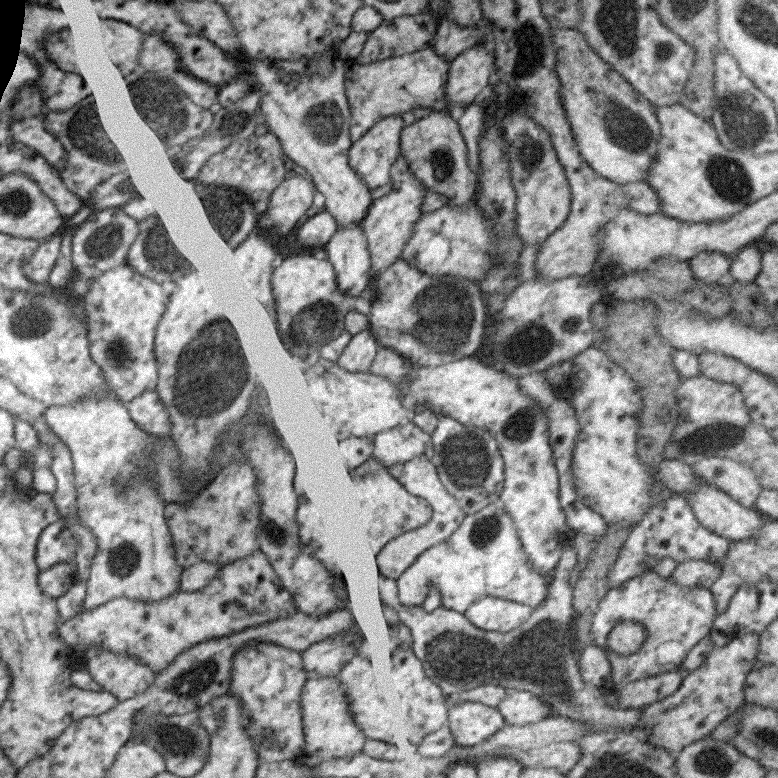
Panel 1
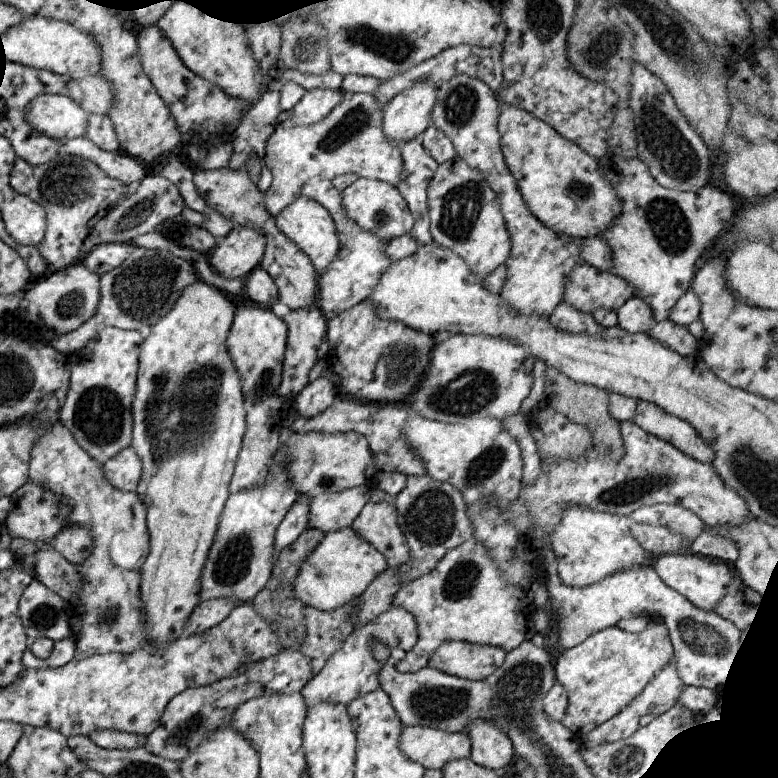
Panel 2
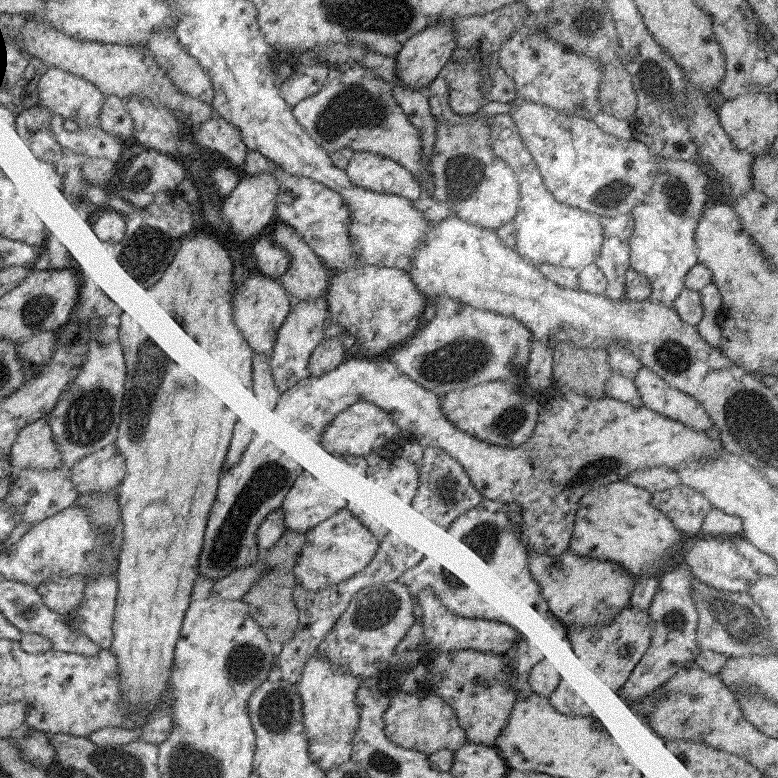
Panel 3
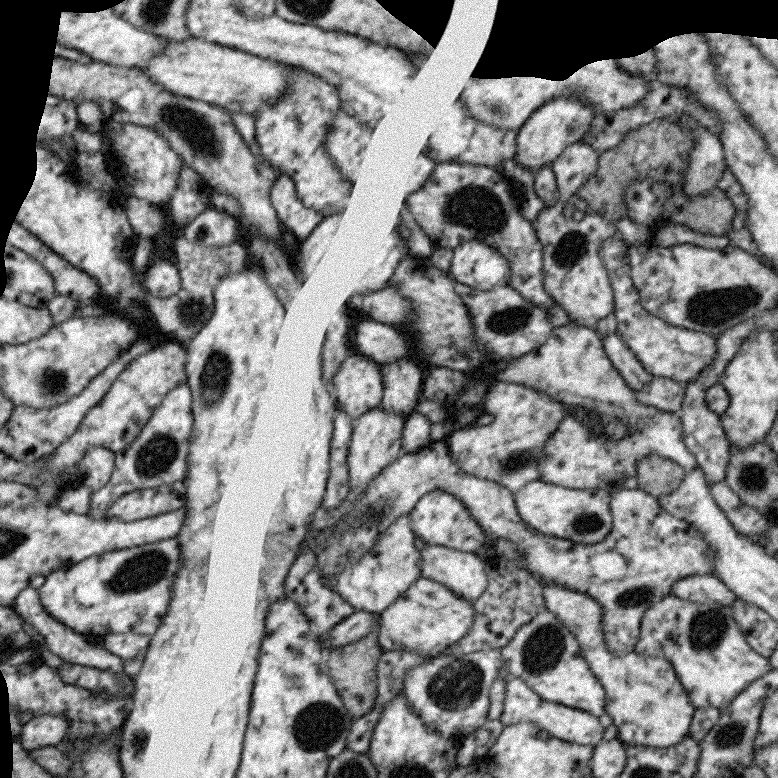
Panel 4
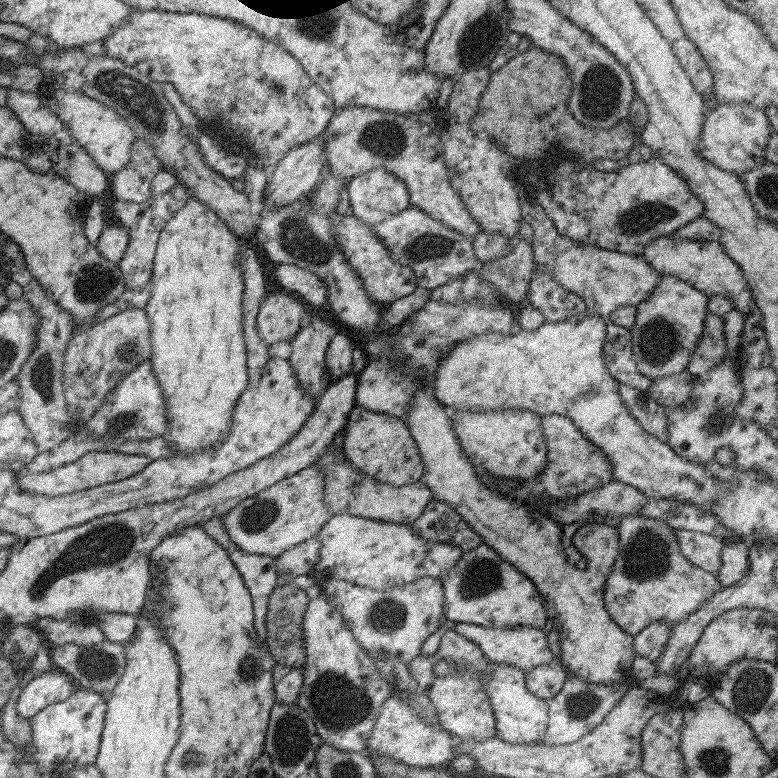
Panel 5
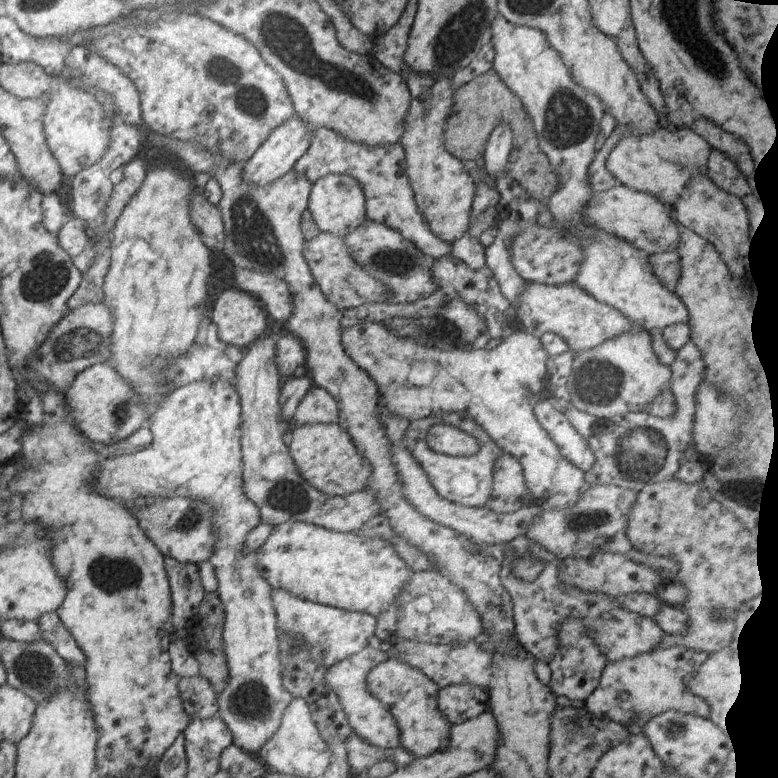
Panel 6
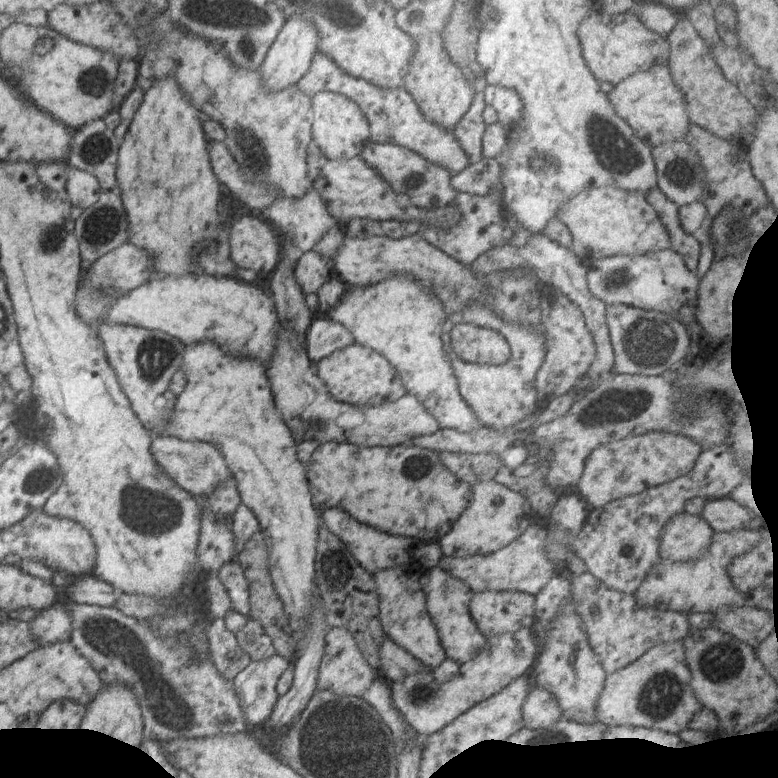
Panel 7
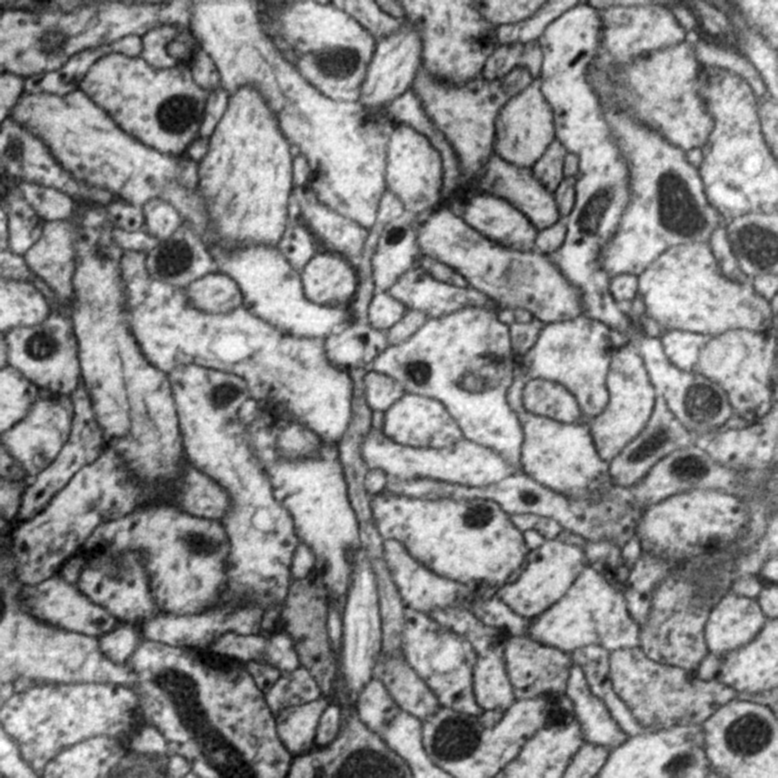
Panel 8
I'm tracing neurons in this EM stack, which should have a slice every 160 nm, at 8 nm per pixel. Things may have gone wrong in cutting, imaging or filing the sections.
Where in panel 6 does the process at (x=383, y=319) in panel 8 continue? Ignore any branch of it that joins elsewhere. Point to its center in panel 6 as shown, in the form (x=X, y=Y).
(x=290, y=354)

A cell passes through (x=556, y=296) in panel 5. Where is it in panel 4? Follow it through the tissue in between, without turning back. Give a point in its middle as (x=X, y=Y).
(x=668, y=395)

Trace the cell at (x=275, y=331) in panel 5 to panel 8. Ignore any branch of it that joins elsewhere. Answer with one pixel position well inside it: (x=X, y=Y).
(x=329, y=279)

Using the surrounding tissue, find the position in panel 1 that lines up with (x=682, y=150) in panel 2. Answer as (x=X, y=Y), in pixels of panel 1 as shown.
(x=752, y=107)

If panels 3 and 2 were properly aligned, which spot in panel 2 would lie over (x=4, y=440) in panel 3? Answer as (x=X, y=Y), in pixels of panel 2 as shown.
(x=20, y=442)

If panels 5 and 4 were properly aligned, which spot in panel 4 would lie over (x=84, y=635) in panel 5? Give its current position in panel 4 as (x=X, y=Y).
(x=107, y=661)

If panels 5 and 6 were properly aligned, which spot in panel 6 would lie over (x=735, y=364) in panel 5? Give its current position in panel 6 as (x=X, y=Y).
(x=676, y=400)

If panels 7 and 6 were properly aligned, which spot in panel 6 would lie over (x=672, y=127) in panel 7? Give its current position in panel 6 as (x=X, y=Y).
(x=676, y=239)

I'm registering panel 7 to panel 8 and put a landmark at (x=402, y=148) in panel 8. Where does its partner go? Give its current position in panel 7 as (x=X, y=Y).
(x=327, y=100)

